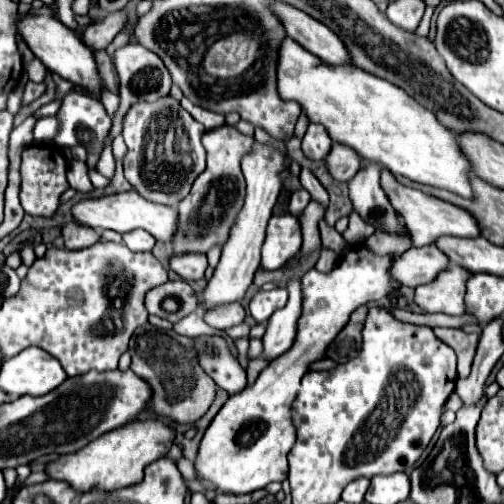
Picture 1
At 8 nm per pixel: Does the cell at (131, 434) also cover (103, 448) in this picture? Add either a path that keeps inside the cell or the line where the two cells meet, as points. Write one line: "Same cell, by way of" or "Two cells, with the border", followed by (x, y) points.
Same cell, by way of (114, 455)

